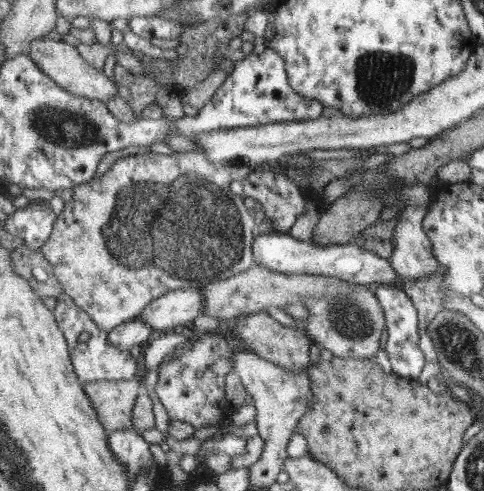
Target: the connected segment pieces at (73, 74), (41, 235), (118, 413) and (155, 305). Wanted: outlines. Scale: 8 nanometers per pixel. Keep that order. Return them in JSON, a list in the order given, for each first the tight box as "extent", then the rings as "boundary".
[{"extent":[29,39,117,103],"boundary":[[[34,39],[30,43],[29,56],[47,73],[52,81],[58,82],[68,93],[76,96],[87,97],[89,100],[98,100],[102,103],[109,102],[117,95],[116,85],[104,75],[102,70],[94,68],[78,53],[78,49],[64,41],[53,39]]]},{"extent":[4,200,56,250],"boundary":[[[30,200],[27,206],[8,215],[4,230],[12,236],[22,237],[25,246],[40,250],[50,238],[50,232],[55,231],[56,216],[48,203],[48,200]]]},{"extent":[83,380,140,433],"boundary":[[[98,380],[83,384],[84,392],[91,398],[99,420],[110,433],[132,426],[132,408],[140,390],[140,382],[130,380]]]},{"extent":[140,286,204,330],"boundary":[[[190,286],[164,293],[159,299],[152,300],[140,314],[140,319],[152,325],[154,330],[166,330],[180,324],[190,328],[194,318],[202,312],[204,293],[200,288]]]}]

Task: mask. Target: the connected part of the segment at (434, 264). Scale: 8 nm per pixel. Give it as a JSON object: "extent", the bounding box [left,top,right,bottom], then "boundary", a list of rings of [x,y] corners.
{"extent":[387,207,441,282],"boundary":[[[425,207],[401,210],[392,236],[392,254],[387,258],[397,274],[412,282],[419,282],[425,276],[437,276],[441,268],[434,256],[434,246],[423,230],[427,212]]]}

